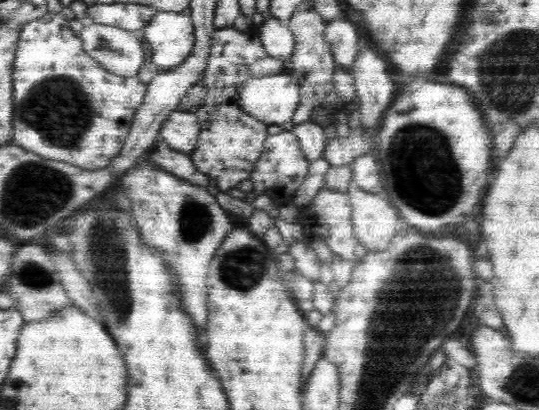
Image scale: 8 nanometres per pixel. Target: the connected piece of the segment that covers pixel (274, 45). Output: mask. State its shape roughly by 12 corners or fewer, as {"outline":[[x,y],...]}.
{"outline":[[263,21],[258,39],[269,56],[287,61],[295,39],[287,23]]}

